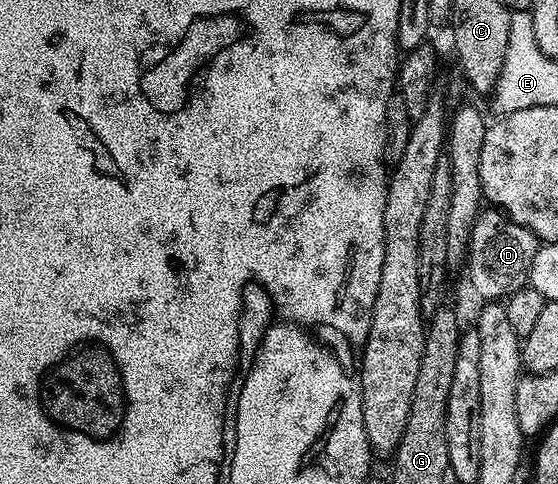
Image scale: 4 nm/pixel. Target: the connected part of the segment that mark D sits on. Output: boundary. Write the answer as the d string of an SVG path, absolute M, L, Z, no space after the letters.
M501 210L479 211L476 222L470 231L470 241L466 251L464 269L470 275L470 284L474 292L486 302L498 302L510 296L516 290L527 287L532 258L536 258L536 250L540 247L537 236L524 226L511 220Z

